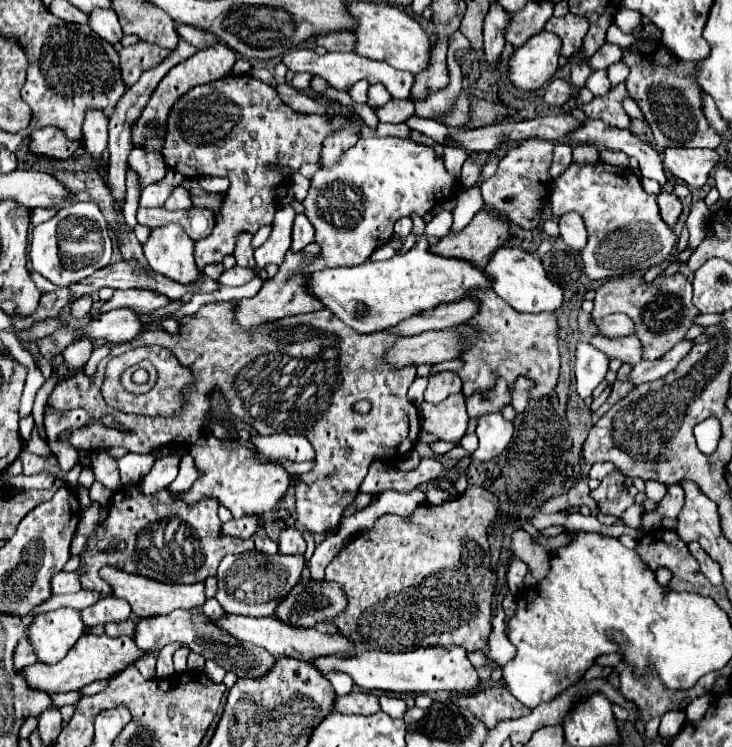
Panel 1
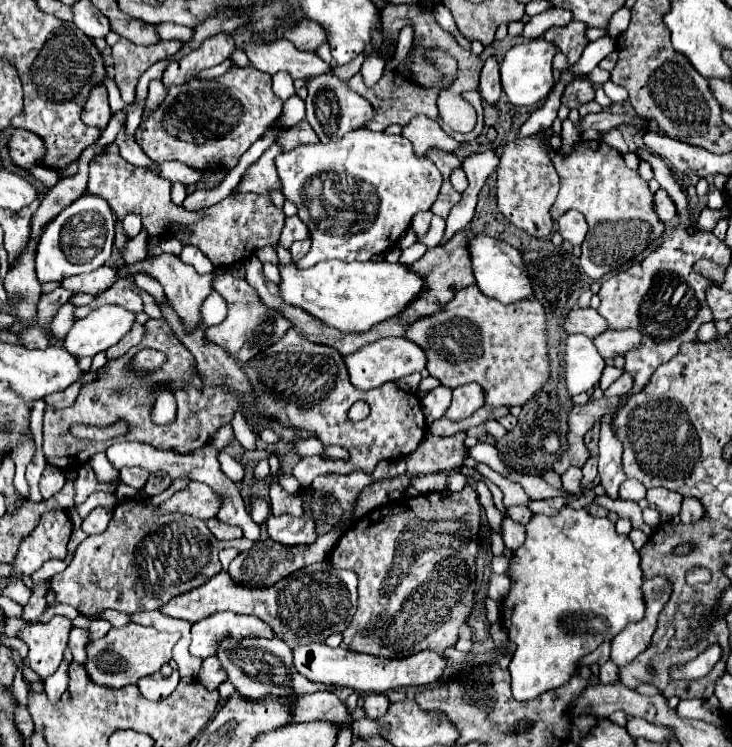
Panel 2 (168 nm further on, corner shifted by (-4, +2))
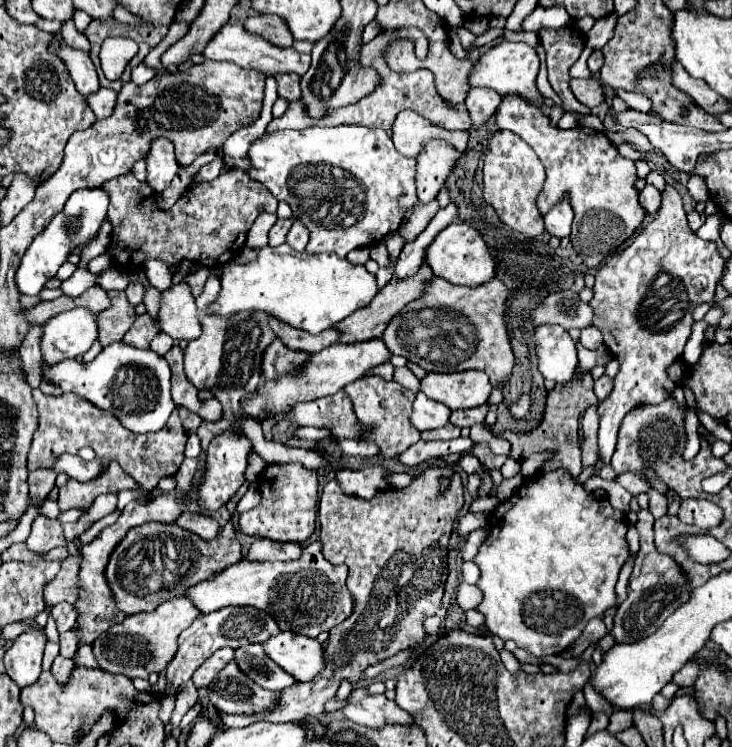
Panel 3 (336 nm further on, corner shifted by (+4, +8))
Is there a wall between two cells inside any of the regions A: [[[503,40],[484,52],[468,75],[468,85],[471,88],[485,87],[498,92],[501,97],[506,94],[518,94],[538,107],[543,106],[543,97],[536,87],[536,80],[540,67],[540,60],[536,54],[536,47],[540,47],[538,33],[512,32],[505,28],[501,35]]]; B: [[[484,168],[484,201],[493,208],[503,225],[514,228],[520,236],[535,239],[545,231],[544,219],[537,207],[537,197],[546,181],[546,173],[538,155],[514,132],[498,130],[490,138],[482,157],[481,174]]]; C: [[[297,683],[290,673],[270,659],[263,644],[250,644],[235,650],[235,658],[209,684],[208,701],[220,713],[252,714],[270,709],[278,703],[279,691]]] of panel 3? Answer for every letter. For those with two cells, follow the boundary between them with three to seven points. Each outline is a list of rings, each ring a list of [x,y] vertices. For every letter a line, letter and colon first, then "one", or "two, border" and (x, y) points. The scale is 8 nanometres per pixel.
A: two, border (503, 39), (523, 41), (534, 48)
B: one
C: two, border (235, 656), (238, 667), (248, 677), (266, 689), (278, 691)

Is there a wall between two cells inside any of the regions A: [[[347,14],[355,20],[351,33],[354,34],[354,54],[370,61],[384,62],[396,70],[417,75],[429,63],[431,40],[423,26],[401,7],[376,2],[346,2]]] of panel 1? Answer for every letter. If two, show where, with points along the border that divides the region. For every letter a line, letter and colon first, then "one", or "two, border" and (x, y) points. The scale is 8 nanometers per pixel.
A: one

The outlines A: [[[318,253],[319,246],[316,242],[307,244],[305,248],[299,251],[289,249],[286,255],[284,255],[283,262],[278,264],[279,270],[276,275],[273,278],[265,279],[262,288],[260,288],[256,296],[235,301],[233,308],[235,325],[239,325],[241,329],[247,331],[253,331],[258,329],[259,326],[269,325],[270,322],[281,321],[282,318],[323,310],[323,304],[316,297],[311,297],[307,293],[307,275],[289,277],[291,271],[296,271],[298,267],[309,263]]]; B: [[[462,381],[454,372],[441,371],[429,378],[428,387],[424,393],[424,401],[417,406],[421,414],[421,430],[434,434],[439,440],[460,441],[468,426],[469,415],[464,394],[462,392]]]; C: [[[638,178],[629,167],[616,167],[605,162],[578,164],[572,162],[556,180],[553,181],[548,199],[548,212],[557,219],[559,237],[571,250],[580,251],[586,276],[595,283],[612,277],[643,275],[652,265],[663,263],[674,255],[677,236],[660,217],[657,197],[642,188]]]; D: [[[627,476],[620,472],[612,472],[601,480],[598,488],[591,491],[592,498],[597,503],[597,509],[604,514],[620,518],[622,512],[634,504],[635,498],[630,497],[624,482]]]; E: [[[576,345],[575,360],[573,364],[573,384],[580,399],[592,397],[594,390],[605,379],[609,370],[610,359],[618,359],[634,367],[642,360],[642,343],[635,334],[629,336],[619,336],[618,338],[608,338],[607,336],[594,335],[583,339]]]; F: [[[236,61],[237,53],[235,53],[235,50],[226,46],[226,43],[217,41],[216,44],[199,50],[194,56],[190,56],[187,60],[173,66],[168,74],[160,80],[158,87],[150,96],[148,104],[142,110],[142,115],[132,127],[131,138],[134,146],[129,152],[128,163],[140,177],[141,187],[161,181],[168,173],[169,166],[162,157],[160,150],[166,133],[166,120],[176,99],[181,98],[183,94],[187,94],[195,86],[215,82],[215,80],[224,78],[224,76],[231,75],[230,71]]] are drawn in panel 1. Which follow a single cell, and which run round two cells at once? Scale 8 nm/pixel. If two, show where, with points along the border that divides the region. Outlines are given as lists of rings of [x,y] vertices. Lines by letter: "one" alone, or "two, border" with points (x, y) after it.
A: one
B: two, border (460, 393), (451, 393), (438, 403), (424, 401)
C: two, border (556, 218), (568, 210), (574, 211), (579, 215), (586, 230), (586, 242), (580, 251)
D: one
E: two, border (587, 338), (590, 343), (609, 359)
F: two, border (134, 146), (141, 144), (147, 150), (159, 152)

